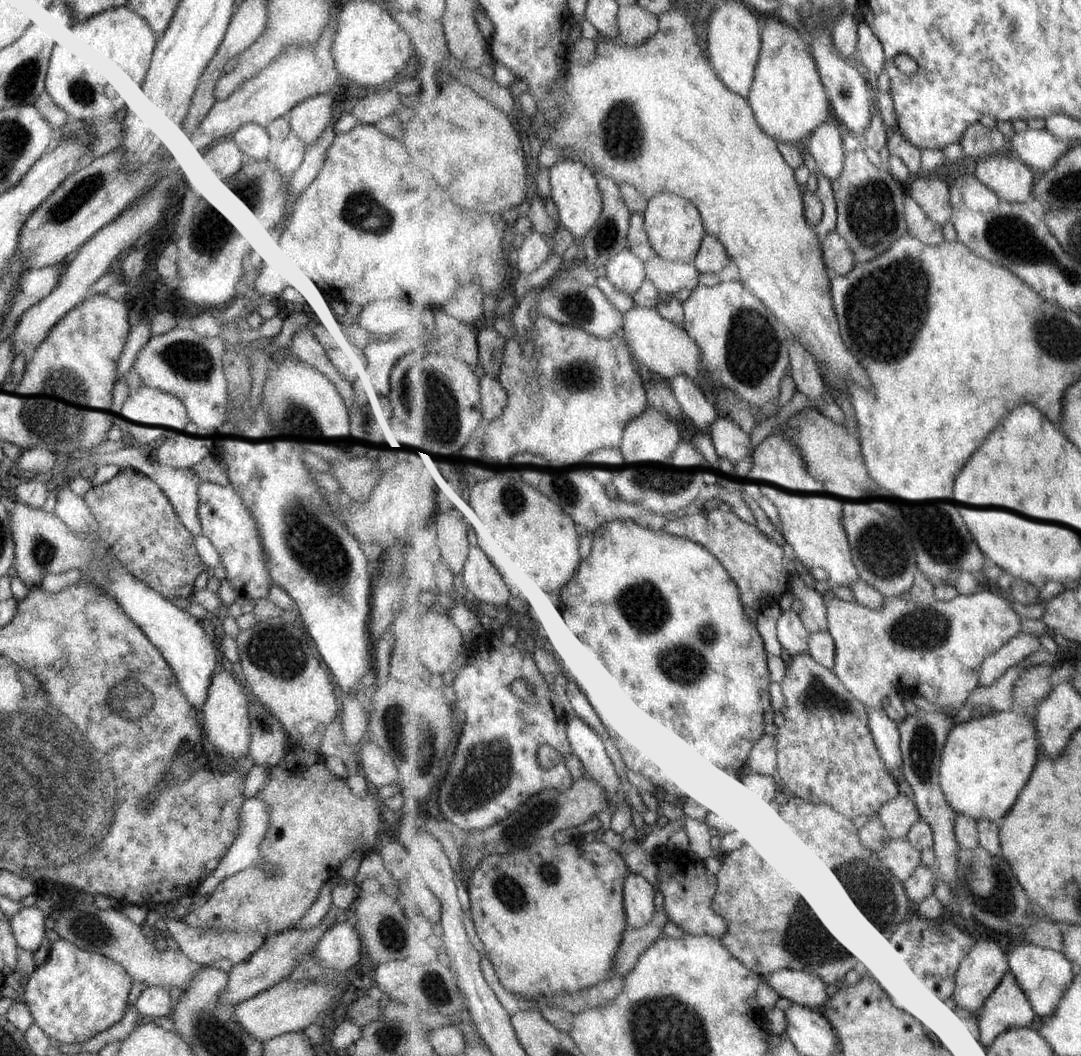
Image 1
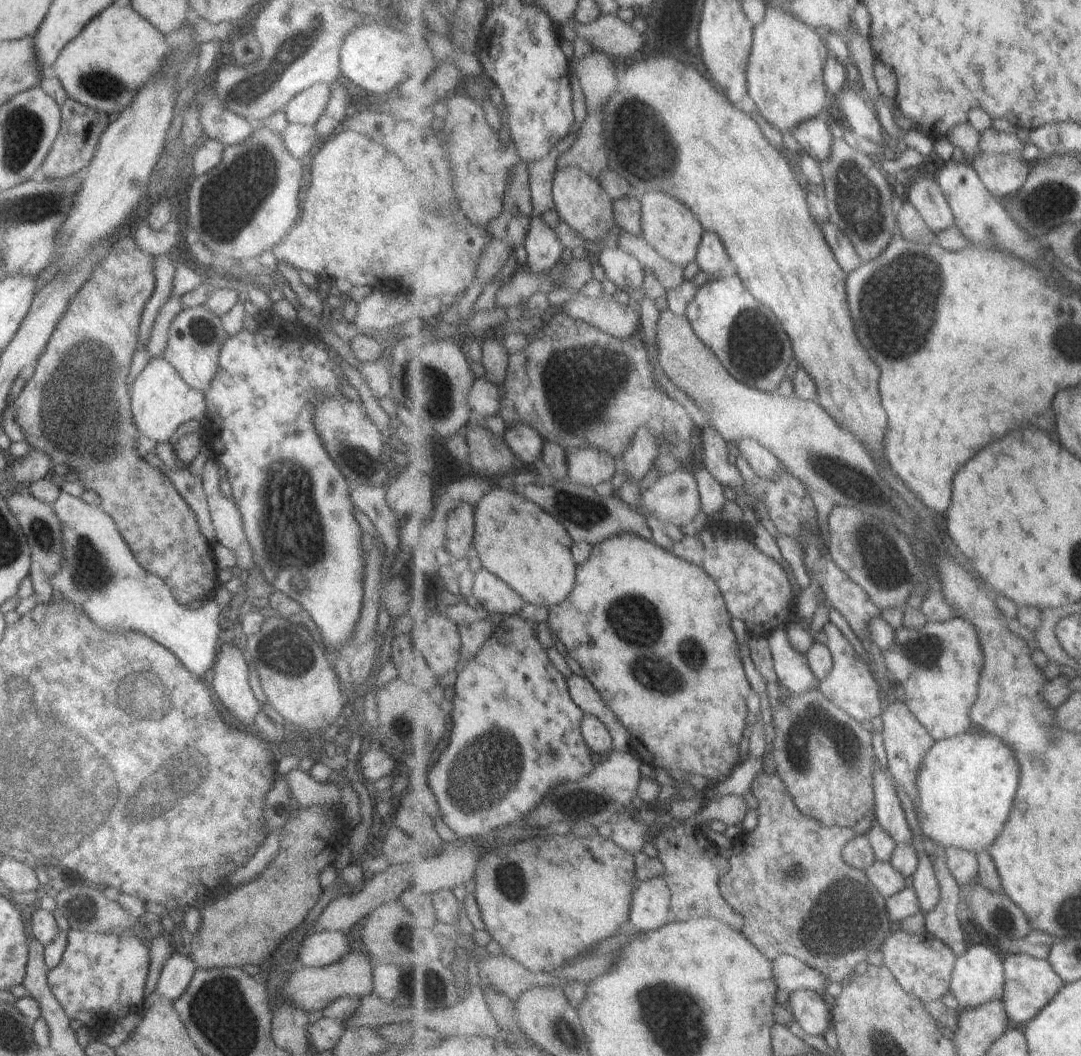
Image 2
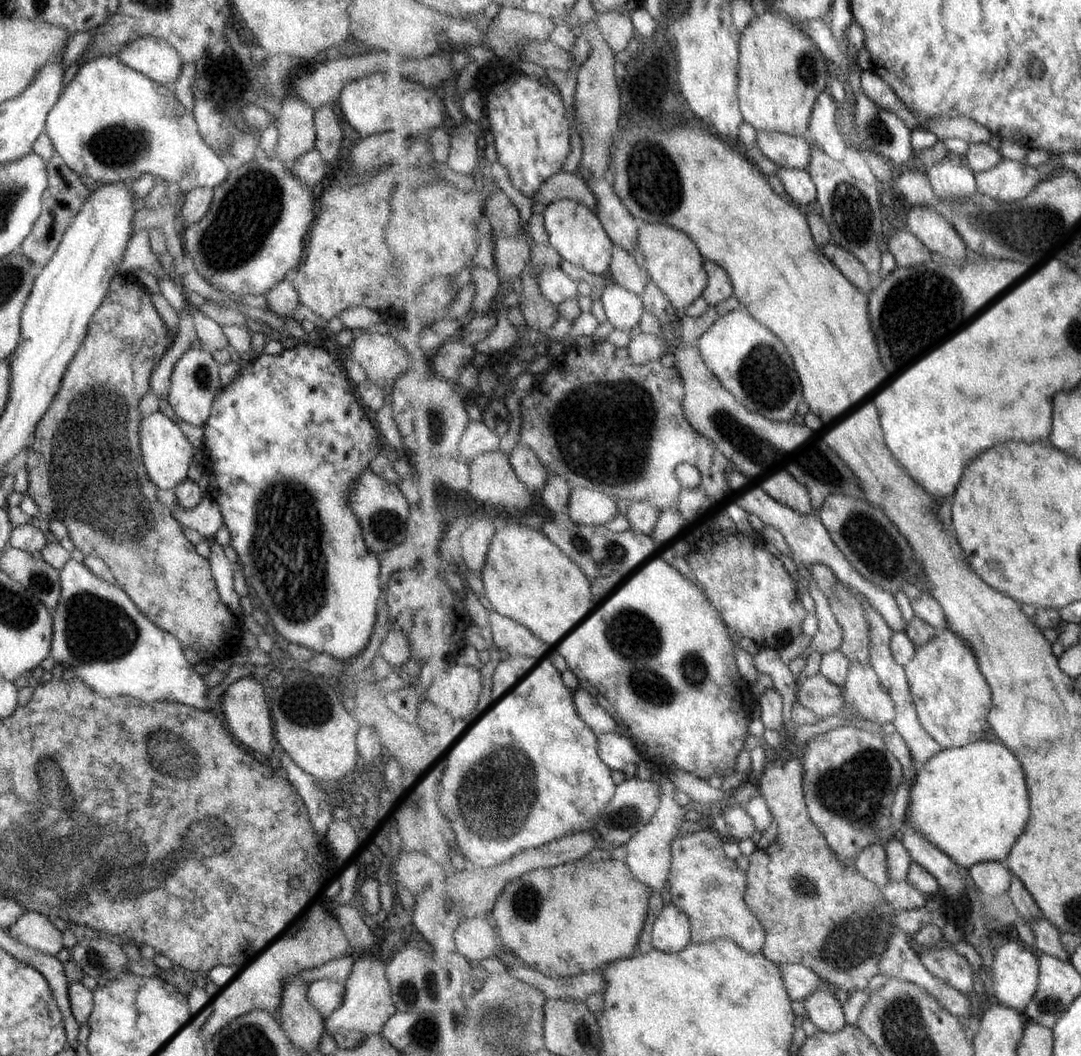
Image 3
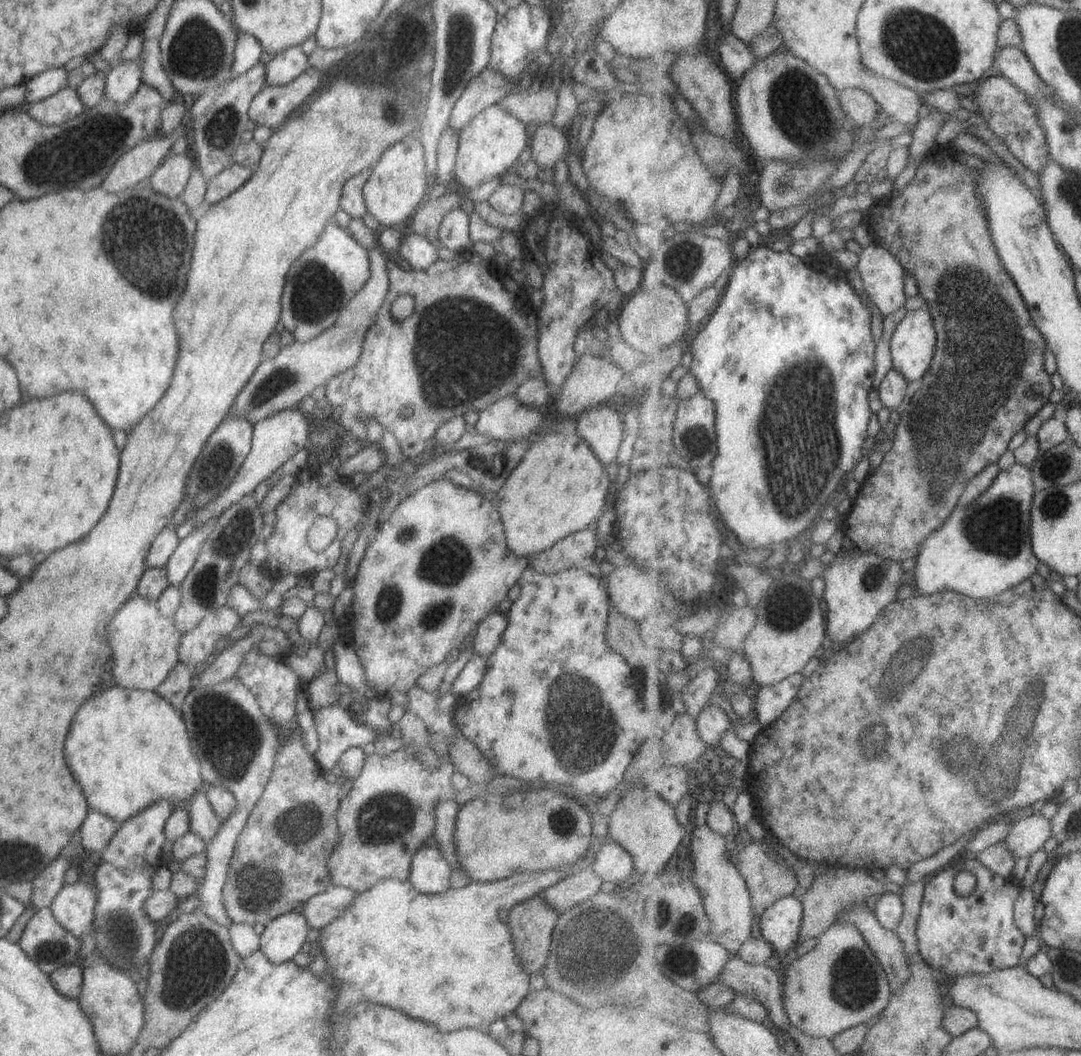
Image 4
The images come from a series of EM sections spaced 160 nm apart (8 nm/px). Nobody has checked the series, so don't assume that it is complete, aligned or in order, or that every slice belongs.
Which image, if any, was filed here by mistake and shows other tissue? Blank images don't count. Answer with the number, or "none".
none

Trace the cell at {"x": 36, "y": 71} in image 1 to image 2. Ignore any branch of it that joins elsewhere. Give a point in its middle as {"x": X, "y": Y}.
{"x": 7, "y": 68}

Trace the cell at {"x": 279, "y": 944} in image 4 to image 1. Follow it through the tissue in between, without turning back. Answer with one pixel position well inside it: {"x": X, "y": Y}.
{"x": 808, "y": 1028}

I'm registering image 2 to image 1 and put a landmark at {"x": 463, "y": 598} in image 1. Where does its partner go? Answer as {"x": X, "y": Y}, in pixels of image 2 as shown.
{"x": 466, "y": 606}

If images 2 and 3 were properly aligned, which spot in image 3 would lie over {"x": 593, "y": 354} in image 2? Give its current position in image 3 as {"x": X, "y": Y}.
{"x": 599, "y": 393}

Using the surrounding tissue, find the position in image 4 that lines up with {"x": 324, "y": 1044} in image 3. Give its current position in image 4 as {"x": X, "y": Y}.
{"x": 770, "y": 961}

